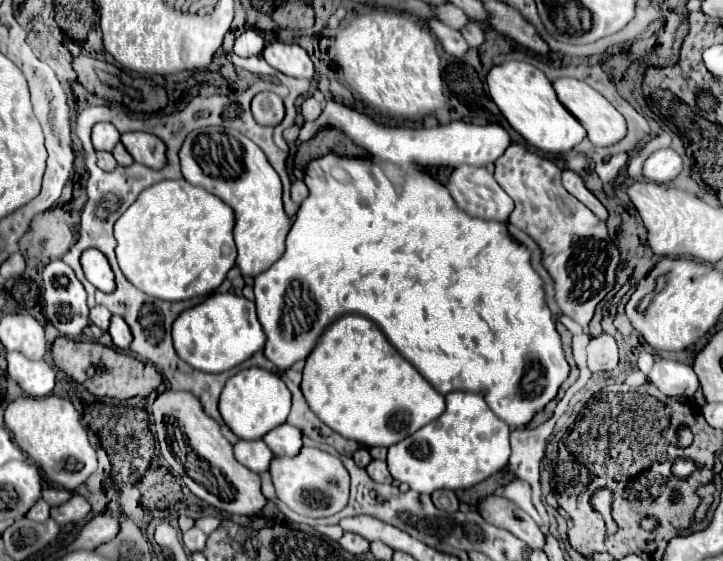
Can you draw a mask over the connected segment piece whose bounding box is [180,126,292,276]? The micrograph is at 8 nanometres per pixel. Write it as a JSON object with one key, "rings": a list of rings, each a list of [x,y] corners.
{"rings":[[[208,126],[186,136],[180,148],[182,176],[194,186],[202,186],[224,200],[236,216],[234,240],[238,248],[236,264],[244,276],[258,276],[270,268],[284,252],[290,218],[282,208],[282,184],[264,152],[238,130]]]}

